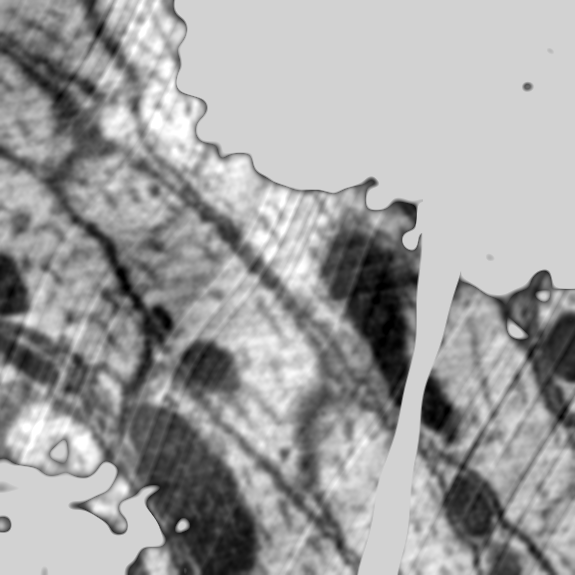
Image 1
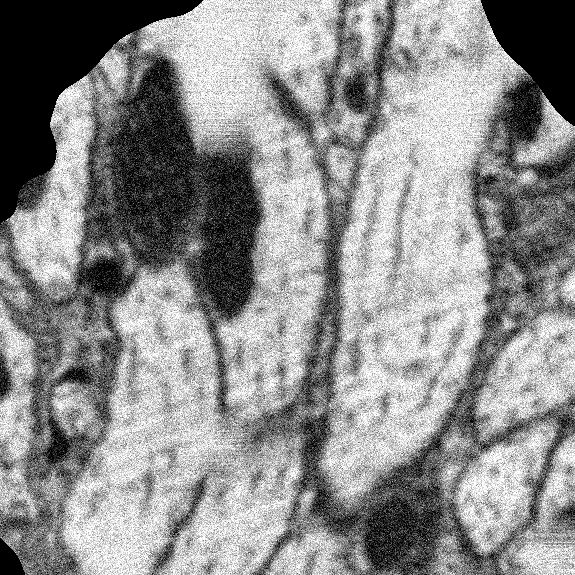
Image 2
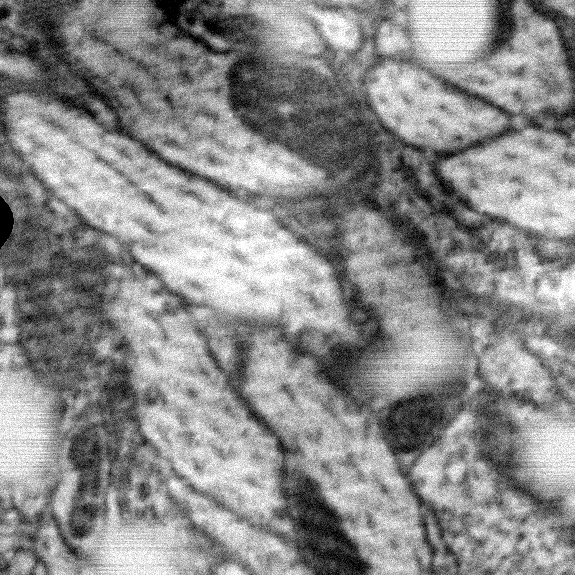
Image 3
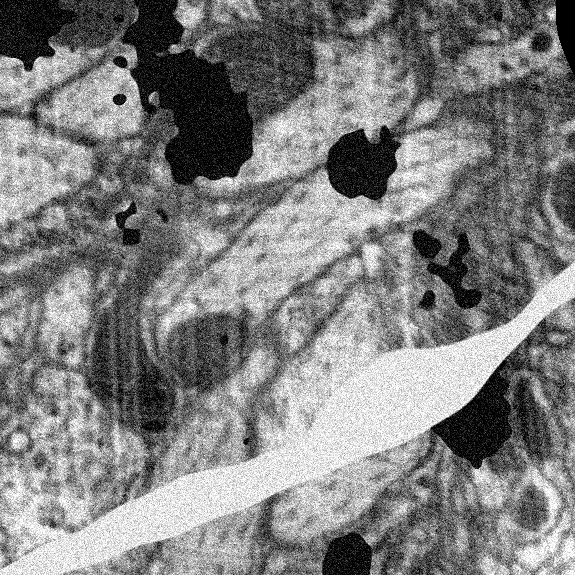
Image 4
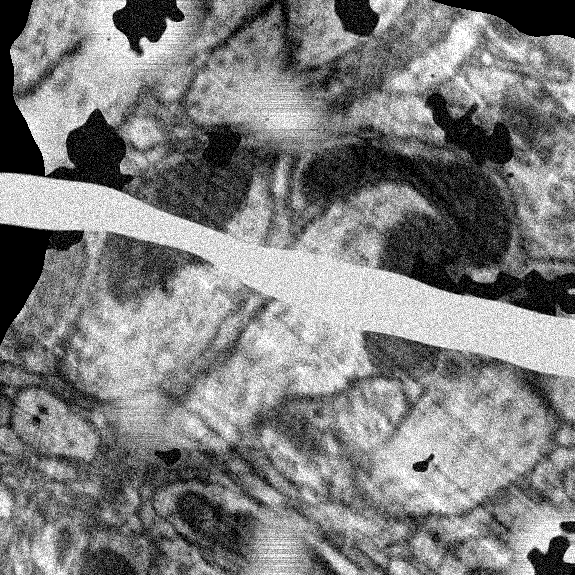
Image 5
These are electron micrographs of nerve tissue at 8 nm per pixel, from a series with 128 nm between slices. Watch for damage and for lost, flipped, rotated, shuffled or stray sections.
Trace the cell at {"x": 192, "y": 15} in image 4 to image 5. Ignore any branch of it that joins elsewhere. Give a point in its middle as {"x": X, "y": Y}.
{"x": 140, "y": 132}

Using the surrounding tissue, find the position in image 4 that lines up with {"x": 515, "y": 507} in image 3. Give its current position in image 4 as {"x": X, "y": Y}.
{"x": 51, "y": 492}

